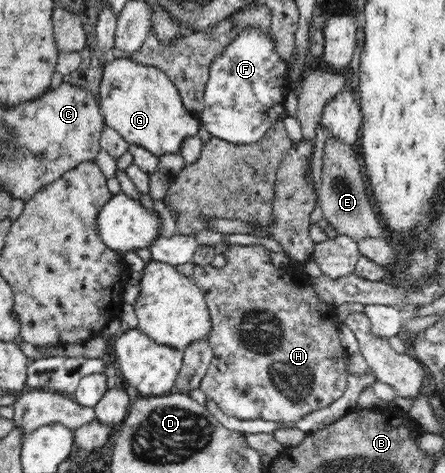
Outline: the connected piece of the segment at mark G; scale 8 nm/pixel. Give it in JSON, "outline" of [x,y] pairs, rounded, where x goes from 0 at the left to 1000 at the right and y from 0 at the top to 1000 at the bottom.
{"outline":[[[261,123],[234,137],[222,182],[222,222],[236,252],[236,264],[261,275],[292,304],[315,307],[346,328],[378,334],[387,323],[400,326],[404,302],[413,290],[445,281],[447,243],[413,228],[396,182],[357,142],[319,137],[292,123]]]}

